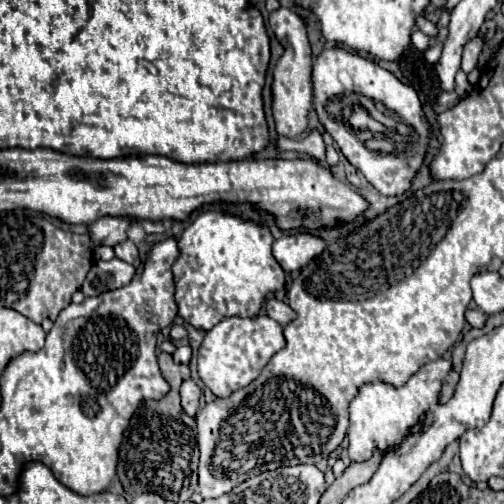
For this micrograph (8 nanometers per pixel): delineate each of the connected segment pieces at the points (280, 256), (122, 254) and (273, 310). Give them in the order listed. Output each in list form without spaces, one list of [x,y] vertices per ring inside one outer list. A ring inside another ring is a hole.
[[[288,234],[274,242],[274,256],[286,272],[300,270],[316,258],[326,246],[326,240],[312,234]]]
[[[126,240],[126,242],[116,244],[114,246],[114,252],[116,252],[118,258],[122,258],[122,260],[126,260],[130,264],[134,264],[138,260],[138,248],[136,248],[136,244],[132,240]]]
[[[270,298],[266,302],[266,312],[270,318],[274,318],[280,326],[286,326],[288,322],[292,322],[296,318],[296,312],[282,300],[276,300],[276,298]]]

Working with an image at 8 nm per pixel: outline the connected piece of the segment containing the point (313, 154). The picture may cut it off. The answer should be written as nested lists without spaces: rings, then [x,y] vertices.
[[[314,130],[310,132],[306,138],[302,140],[294,140],[285,137],[274,142],[276,148],[281,152],[294,151],[298,153],[308,154],[310,158],[314,158],[320,164],[326,164],[326,146],[322,142],[322,136]]]

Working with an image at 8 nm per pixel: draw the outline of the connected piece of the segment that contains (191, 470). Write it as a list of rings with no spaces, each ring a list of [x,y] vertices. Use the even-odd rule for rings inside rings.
[[[166,352],[158,354],[158,364],[162,376],[170,384],[170,392],[160,400],[146,400],[134,412],[128,428],[124,430],[124,438],[118,450],[118,478],[122,486],[134,496],[152,490],[162,494],[166,500],[190,502],[190,496],[194,492],[192,482],[196,482],[196,466],[198,466],[196,426],[194,420],[188,418],[180,406],[180,394],[178,394],[178,388],[182,384],[180,364],[176,364],[172,354]]]

